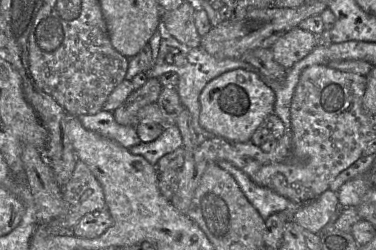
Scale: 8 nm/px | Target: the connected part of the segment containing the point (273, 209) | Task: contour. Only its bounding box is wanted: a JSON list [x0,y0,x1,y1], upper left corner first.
[217,161,291,220]

